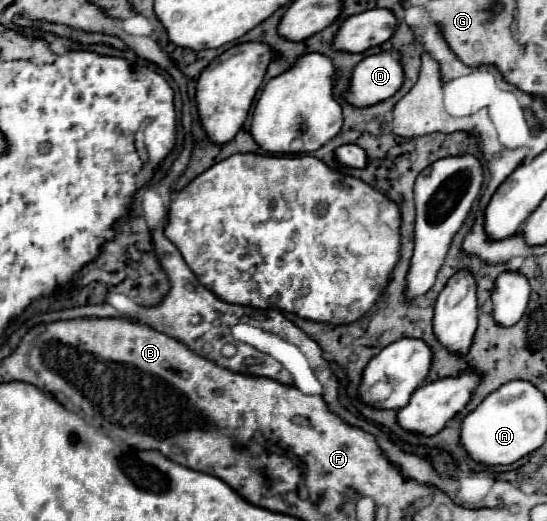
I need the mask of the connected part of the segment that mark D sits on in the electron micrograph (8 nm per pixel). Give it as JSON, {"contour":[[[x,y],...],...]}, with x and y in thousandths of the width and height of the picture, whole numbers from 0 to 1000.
{"contour":[[[698,98],[662,113],[644,140],[640,175],[629,182],[647,205],[676,205],[717,186],[739,159],[728,98]]]}

